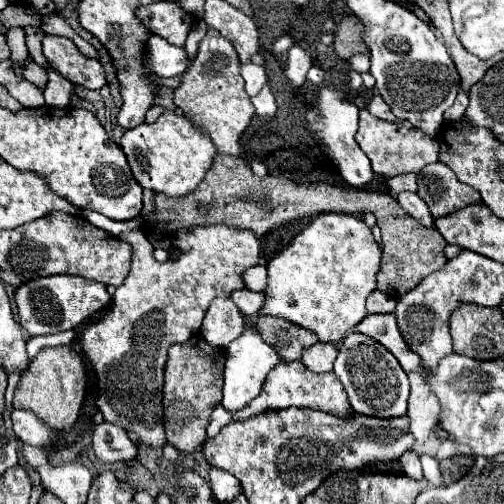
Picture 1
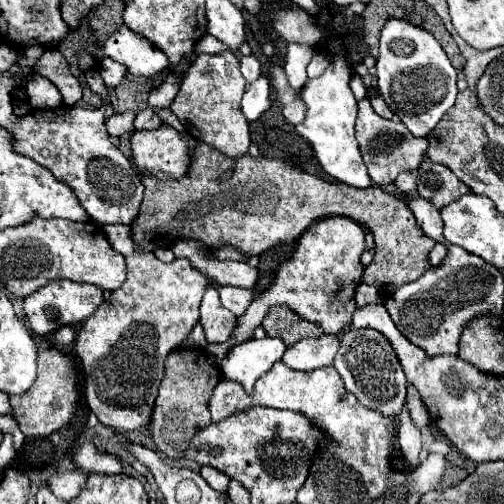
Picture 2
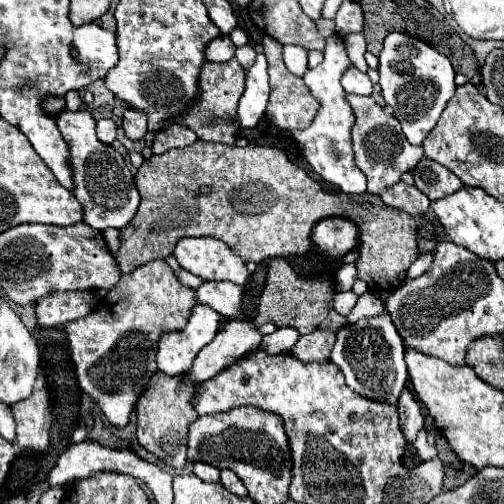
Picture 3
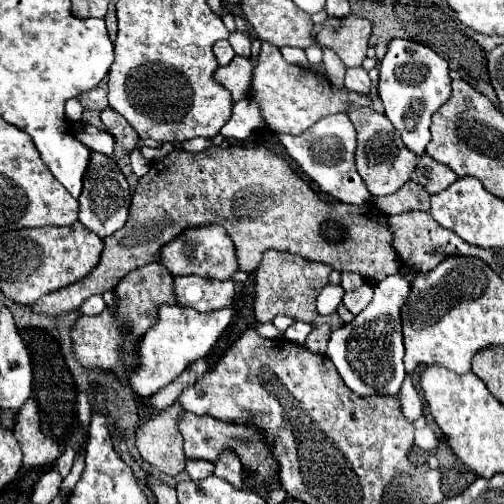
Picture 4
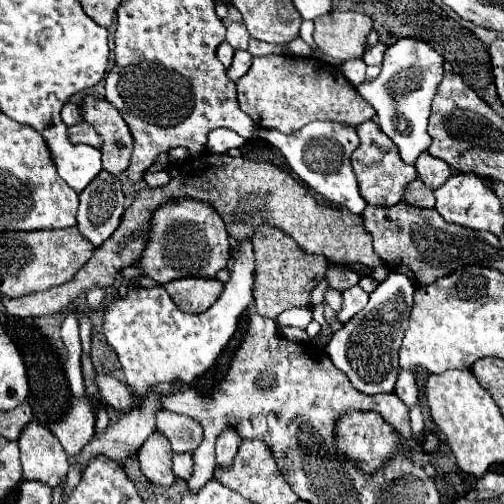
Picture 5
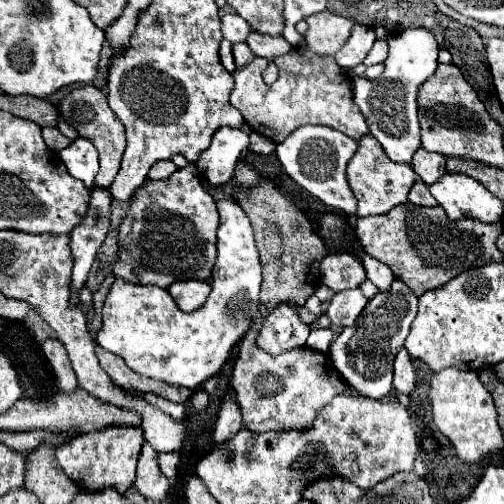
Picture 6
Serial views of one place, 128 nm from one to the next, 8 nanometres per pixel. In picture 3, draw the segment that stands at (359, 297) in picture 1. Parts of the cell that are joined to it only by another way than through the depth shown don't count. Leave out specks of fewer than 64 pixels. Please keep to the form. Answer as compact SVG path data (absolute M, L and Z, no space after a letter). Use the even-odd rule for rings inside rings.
M324 218L316 224L312 232L312 242L322 256L338 260L356 248L358 230L350 220ZM230 320L208 344L208 348L202 348L188 370L188 374L182 376L182 382L190 384L202 384L228 368L236 358L256 350L260 346L260 332L254 324L242 322L242 320Z

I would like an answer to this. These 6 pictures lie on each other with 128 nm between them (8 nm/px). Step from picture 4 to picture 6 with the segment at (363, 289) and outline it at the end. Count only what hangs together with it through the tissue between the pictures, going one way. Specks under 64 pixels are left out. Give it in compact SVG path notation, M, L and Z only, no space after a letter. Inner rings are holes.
M354 288L354 290L344 290L334 294L326 314L330 316L332 324L338 328L346 328L350 324L354 324L354 320L360 316L360 312L364 310L368 300L364 300L364 294Z

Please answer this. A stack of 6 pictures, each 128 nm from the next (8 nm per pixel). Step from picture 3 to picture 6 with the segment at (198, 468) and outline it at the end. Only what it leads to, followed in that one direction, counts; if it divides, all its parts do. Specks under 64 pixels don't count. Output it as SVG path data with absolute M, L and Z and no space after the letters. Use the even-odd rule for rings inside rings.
M162 452L162 454L158 454L158 466L160 466L162 474L168 480L174 480L176 478L178 464L180 464L180 454L178 452Z

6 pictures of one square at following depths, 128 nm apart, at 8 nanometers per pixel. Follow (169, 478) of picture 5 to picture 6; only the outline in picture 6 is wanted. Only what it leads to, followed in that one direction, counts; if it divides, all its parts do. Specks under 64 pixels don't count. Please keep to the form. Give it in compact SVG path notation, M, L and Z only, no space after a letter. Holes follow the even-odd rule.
M150 444L142 446L134 488L138 490L138 494L142 494L144 498L154 500L154 502L160 502L170 490L170 482L160 472L158 462L156 462L156 450Z

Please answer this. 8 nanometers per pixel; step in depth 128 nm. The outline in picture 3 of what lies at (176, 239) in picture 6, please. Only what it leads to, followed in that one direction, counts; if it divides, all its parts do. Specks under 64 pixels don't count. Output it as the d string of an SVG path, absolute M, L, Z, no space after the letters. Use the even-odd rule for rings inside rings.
M182 238L174 256L184 270L202 280L226 280L244 286L250 276L244 260L218 238Z

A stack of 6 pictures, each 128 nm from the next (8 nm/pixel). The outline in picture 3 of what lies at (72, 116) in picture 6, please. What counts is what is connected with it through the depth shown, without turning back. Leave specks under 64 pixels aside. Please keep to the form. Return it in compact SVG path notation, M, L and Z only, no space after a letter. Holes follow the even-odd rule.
M126 110L122 116L122 130L128 140L142 140L146 136L146 116L142 112Z

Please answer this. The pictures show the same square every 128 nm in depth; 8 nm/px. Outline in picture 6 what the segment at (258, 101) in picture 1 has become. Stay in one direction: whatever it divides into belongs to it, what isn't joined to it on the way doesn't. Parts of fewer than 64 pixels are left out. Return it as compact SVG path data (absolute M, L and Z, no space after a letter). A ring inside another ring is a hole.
M224 126L212 136L212 144L200 154L196 168L212 188L220 212L218 226L218 258L212 268L212 292L202 308L186 314L174 306L172 296L160 286L140 286L116 280L106 296L102 308L102 330L96 342L118 354L128 368L154 380L186 386L194 390L210 376L214 376L228 360L236 342L240 342L260 312L260 284L262 266L258 250L254 246L252 226L240 204L222 192L222 184L228 184L234 176L240 152L248 148L248 136L238 130Z

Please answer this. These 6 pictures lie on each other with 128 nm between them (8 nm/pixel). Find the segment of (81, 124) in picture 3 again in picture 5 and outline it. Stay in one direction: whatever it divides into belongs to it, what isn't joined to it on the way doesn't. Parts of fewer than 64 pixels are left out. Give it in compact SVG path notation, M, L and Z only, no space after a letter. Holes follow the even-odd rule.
M100 172L80 194L80 208L76 214L78 232L94 246L100 248L120 224L124 212L122 184L116 176Z

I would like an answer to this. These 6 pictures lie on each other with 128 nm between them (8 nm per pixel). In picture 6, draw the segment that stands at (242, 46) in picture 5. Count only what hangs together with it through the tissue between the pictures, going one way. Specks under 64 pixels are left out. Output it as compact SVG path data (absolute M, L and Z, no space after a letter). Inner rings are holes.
M226 12L226 14L222 16L222 34L224 34L224 38L230 40L232 44L244 42L244 40L248 38L248 34L250 34L250 26L248 26L248 22L246 22L240 14L236 14L236 12Z

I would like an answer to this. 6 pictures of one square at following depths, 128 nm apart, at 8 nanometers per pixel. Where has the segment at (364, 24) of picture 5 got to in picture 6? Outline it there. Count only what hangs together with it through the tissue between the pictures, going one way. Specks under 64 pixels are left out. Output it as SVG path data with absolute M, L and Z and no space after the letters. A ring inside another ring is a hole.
M328 10L308 16L308 30L304 34L306 44L294 46L292 52L274 60L278 66L278 80L268 86L262 80L262 72L266 70L268 60L254 58L250 64L232 74L236 84L230 94L230 104L242 112L246 124L254 132L270 136L276 144L280 144L288 134L304 124L330 126L358 142L368 134L368 126L360 108L352 100L348 72L334 62L334 54L344 46L354 24L354 20L336 16Z

